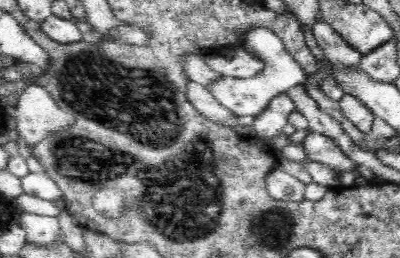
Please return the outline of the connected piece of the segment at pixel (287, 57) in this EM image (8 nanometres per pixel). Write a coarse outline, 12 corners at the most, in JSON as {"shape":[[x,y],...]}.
{"shape":[[266,27],[242,47],[264,62],[248,79],[220,76],[207,85],[235,115],[255,117],[276,94],[310,79]]}

